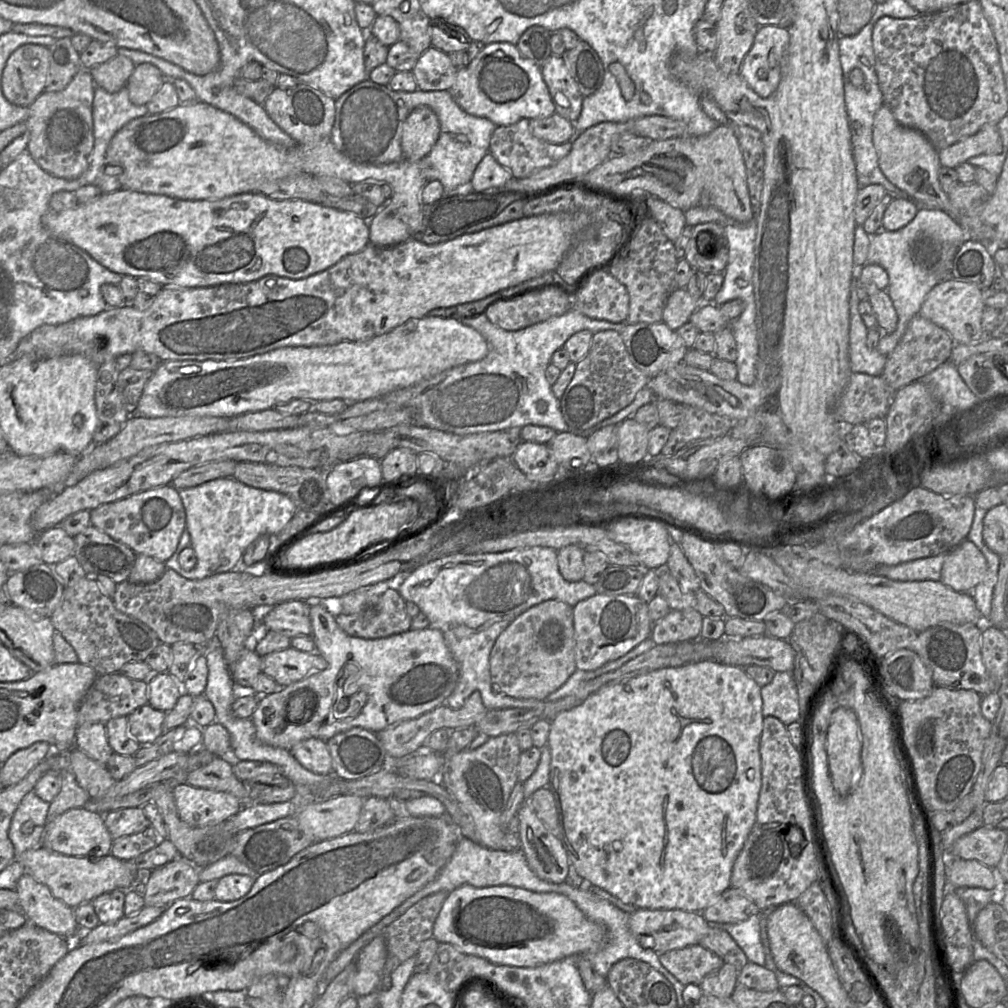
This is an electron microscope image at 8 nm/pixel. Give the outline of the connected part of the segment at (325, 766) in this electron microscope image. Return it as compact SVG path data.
M309 738L294 745L289 752L311 772L321 775L333 774L332 758L326 741Z

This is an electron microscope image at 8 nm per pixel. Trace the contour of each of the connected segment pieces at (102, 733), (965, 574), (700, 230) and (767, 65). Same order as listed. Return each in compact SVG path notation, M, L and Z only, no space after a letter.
M84 723L79 725L75 734L75 747L91 759L106 765L114 753L108 743L105 725L102 723Z
M965 539L948 552L940 581L954 591L965 592L976 587L985 577L987 561L981 550Z
M707 222L691 228L684 259L692 269L706 275L723 273L728 258L729 246L724 227L716 222Z
M777 25L760 26L741 63L740 76L762 98L772 95L779 85L781 61L789 41L788 29Z

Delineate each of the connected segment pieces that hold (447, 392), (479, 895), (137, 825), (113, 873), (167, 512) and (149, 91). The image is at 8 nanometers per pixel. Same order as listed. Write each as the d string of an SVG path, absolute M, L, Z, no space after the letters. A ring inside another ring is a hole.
M572 308L569 311L567 311L566 313L564 313L563 315L551 317L551 318L545 320L545 321L539 322L537 324L528 326L526 328L523 328L523 329L520 329L520 330L517 330L517 331L507 331L507 330L504 330L504 329L494 325L487 318L486 315L480 315L480 316L474 316L474 317L461 317L460 322L462 324L466 325L466 326L469 326L469 327L475 329L485 338L485 340L488 343L488 348L489 348L488 354L482 360L453 367L453 368L445 370L445 371L425 380L425 381L422 381L422 382L420 382L416 385L407 387L407 388L401 388L401 389L394 390L392 392L390 392L389 394L381 397L381 398L386 398L387 402L394 402L395 404L400 405L402 407L410 408L414 412L414 423L407 423L407 424L418 424L418 425L429 427L429 428L432 428L432 429L451 432L451 433L454 433L454 434L457 434L457 435L469 435L469 434L496 432L496 431L519 431L522 427L524 427L526 425L535 425L535 426L550 427L553 430L555 430L557 433L572 432L575 435L578 435L578 436L581 436L585 439L588 439L594 432L596 432L597 430L599 430L603 427L606 427L606 426L609 426L609 425L620 424L625 419L631 417L641 406L643 406L647 403L650 403L654 400L654 395L653 395L653 392L651 391L651 389L649 387L644 387L643 389L641 389L640 391L637 392L634 400L628 406L626 406L625 408L623 408L622 410L620 410L619 412L614 414L613 416L599 422L598 424L596 424L595 426L593 426L589 430L581 431L581 430L577 430L577 429L571 429L567 425L567 423L565 422L565 420L562 416L561 408L560 408L560 401L559 401L558 398L556 398L554 396L554 394L552 392L552 389L551 389L551 385L548 383L548 381L545 377L545 371L546 371L546 368L548 367L548 365L551 363L551 357L552 357L553 353L556 350L564 347L565 342L573 334L575 334L575 333L577 333L581 330L589 330L593 334L596 333L596 332L605 331L605 330L614 330L614 331L617 331L617 332L620 333L628 325L627 321L624 321L624 322L621 322L621 323L612 323L612 322L605 321L605 320L592 319L592 318L582 314L577 309ZM541 400L545 401L548 405L545 413L540 413L537 409L537 404Z
M464 884L451 891L433 924L433 938L449 943L467 955L477 955L492 963L532 968L565 957L597 951L604 942L602 925L589 920L568 897L556 893L538 893L509 885L476 888Z
M143 807L123 808L104 815L105 825L113 841L133 834L142 833L158 843L155 828L146 817Z
M40 845L26 850L15 860L23 866L24 873L45 885L55 898L73 909L115 889L127 891L139 881L139 871L131 863L111 854L102 858L66 856Z
M172 485L149 489L91 511L90 523L112 539L133 550L166 562L175 552L186 526L186 513L179 490Z
M152 64L137 65L126 85L130 102L136 106L147 105L165 80L162 72Z

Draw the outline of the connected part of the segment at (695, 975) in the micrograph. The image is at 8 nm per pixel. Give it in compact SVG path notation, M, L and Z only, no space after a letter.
M691 945L659 954L661 964L683 985L700 985L703 978L725 963L722 958L701 946Z

